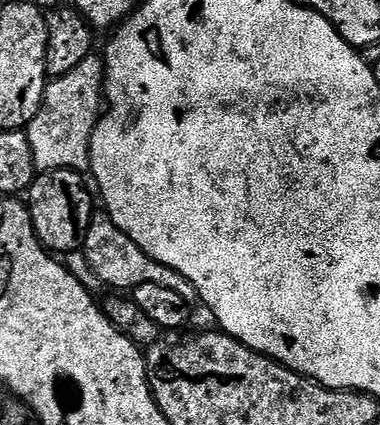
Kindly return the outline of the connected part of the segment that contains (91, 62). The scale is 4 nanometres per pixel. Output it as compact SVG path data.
M93 55L82 59L74 71L54 77L44 86L44 98L38 115L26 126L30 151L37 170L75 169L84 171L90 165L90 143L96 124L102 116L104 95L104 59Z

